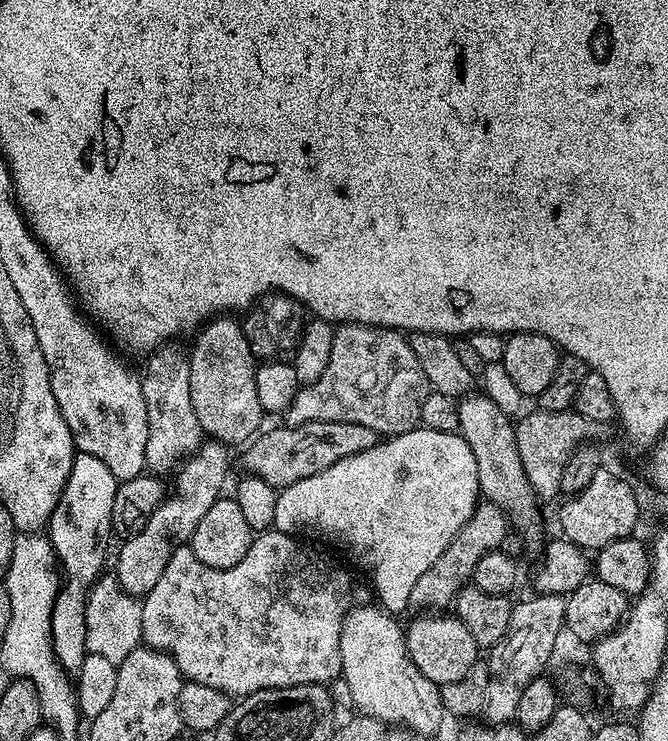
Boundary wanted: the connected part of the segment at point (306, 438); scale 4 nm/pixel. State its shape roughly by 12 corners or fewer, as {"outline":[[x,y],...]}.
{"outline":[[354,422],[261,431],[243,471],[277,490],[378,443]]}

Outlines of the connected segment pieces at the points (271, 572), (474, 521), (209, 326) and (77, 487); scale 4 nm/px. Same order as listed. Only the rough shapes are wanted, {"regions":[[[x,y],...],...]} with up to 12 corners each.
{"regions":[[[287,532],[173,547],[143,643],[229,698],[331,685],[352,576]],[[477,503],[434,566],[414,582],[416,610],[448,610],[482,554],[510,533],[501,508]],[[239,319],[195,333],[190,402],[205,437],[243,445],[266,414]],[[80,452],[48,519],[62,569],[56,661],[88,655],[88,594],[113,535],[117,483]]]}

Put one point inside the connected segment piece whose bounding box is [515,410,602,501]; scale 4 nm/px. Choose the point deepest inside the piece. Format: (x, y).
(545, 440)

